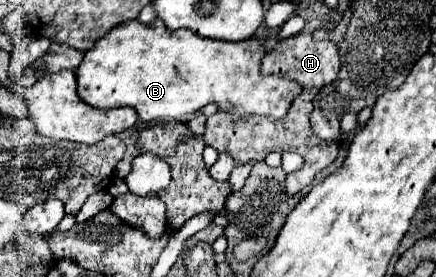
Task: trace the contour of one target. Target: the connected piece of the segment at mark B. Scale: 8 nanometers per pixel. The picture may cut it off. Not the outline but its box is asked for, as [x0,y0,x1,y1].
[75,19,299,123]

